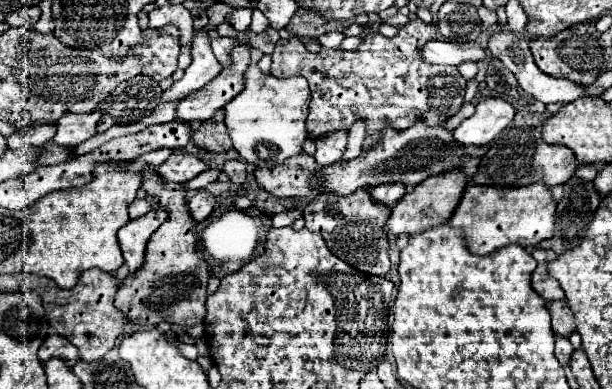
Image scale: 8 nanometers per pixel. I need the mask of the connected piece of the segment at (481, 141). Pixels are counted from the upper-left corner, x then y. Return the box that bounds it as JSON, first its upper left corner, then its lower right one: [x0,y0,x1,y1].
[454,98,514,146]

